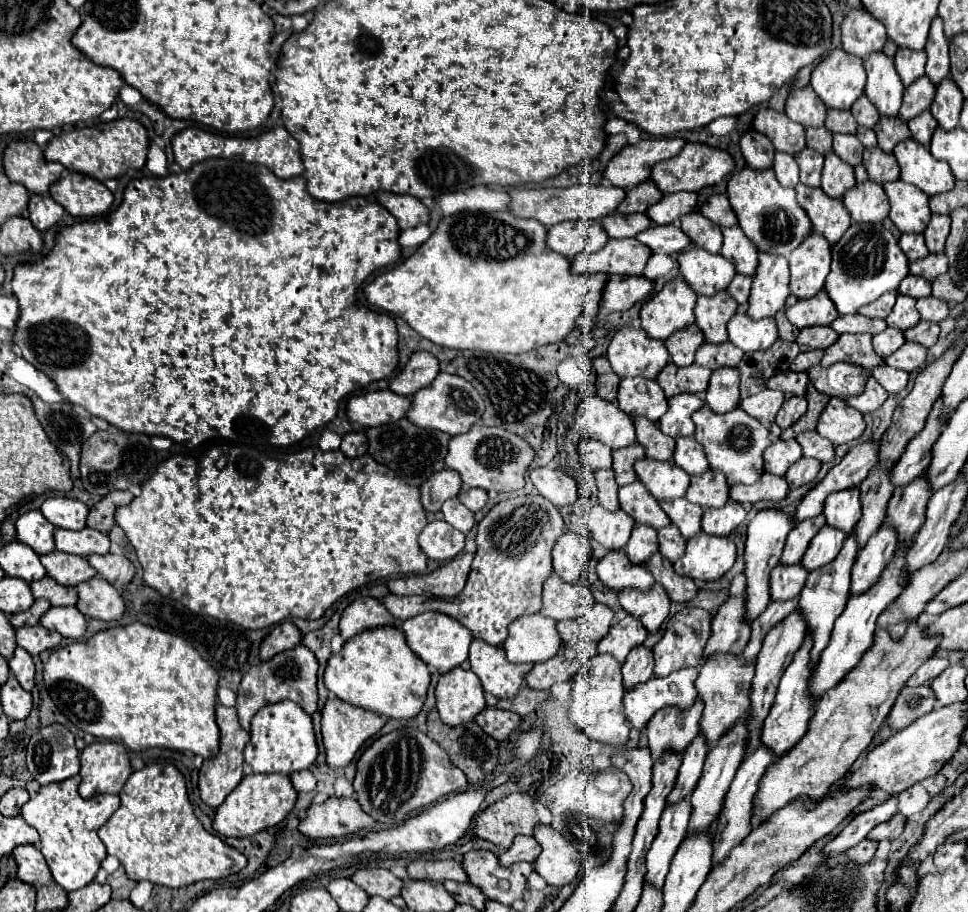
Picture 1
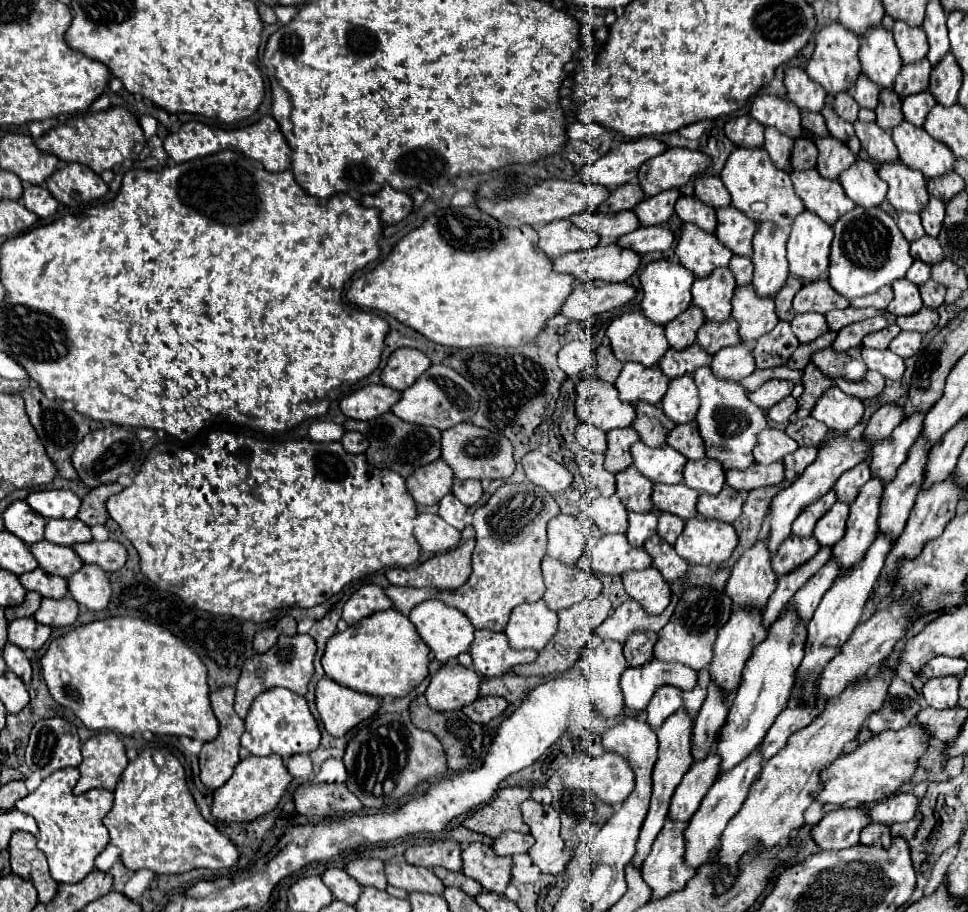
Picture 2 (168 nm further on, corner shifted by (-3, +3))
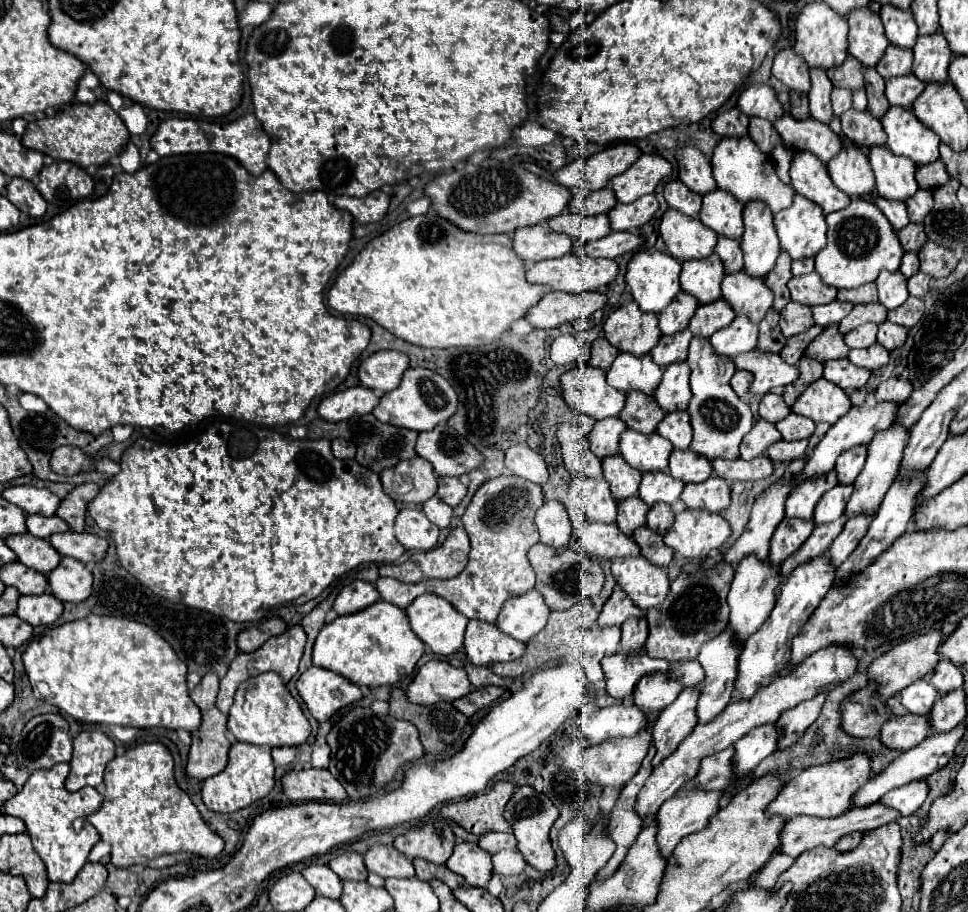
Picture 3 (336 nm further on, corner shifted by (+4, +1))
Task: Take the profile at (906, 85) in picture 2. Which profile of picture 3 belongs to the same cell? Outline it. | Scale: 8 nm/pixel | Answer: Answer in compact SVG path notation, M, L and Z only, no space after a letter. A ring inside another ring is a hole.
M893 44L887 46L885 56L877 62L877 72L887 80L887 78L895 78L895 76L905 76L911 72L911 64L913 64L913 52L905 52L903 48L893 48Z

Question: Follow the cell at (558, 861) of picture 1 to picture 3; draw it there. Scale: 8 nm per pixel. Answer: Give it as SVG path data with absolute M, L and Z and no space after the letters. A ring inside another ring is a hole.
M517 786L517 790L513 792L505 806L505 820L513 828L513 834L517 838L517 850L523 854L527 864L541 872L549 872L555 868L555 852L551 848L549 830L557 818L559 818L557 806L543 792L537 792L533 786Z

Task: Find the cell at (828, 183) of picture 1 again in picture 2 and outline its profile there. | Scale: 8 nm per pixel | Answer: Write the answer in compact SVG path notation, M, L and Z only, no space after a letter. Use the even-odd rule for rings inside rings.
M832 136L814 138L814 142L820 150L816 170L828 180L838 180L840 172L848 170L856 162L856 156L850 152L850 148Z

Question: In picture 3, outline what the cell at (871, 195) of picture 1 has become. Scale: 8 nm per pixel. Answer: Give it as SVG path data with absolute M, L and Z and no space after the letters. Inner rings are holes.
M855 144L845 146L837 154L837 158L829 160L827 168L835 186L843 190L849 198L867 196L875 188L875 176L873 176L869 158Z

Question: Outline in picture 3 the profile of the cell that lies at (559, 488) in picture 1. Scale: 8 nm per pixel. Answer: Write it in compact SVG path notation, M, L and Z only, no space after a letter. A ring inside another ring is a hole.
M515 444L505 452L505 466L515 476L521 476L535 484L545 484L549 478L543 456L531 450L527 444Z

